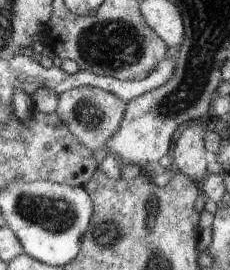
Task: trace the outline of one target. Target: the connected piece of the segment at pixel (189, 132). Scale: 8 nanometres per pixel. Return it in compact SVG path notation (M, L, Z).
M193 125L182 129L180 137L176 139L175 148L170 155L172 168L184 175L188 175L199 186L209 177L207 171L204 135L205 125Z

